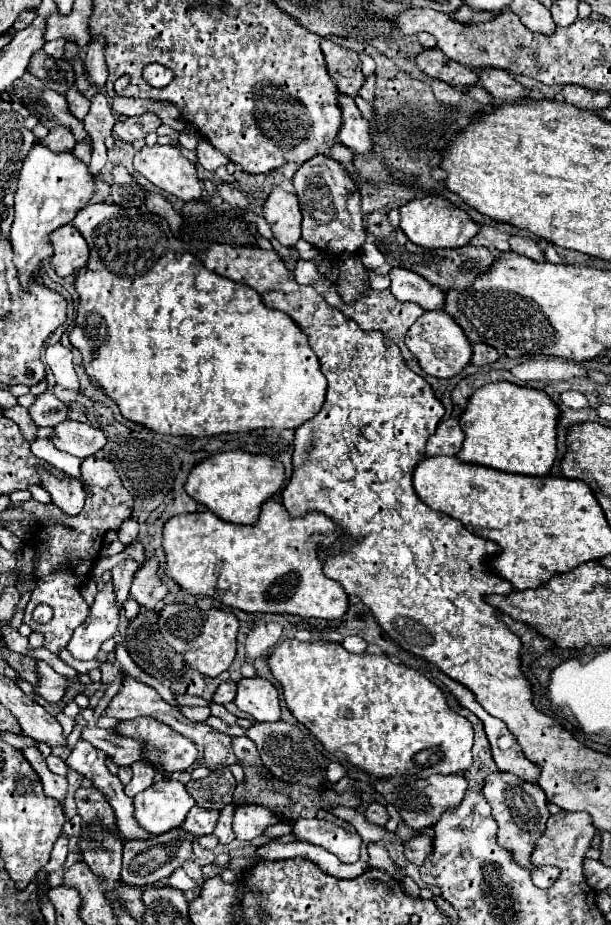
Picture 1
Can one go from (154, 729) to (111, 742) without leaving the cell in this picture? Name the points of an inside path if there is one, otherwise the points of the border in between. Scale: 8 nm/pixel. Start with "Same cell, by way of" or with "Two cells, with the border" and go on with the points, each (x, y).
Two cells, with the border (112, 730), (120, 736), (139, 740), (143, 760)

